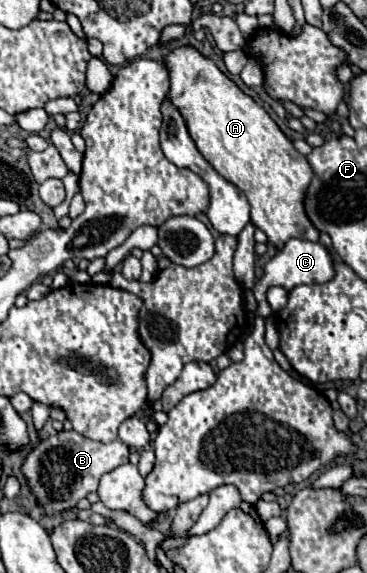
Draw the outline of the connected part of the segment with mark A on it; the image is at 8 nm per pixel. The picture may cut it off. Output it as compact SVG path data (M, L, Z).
M184 46L170 52L166 56L166 68L170 70L170 98L178 108L182 108L182 114L186 116L188 132L196 148L224 180L238 186L246 194L252 208L250 210L252 224L260 228L268 236L268 242L274 244L278 250L290 238L304 238L316 242L320 232L310 222L304 206L306 190L314 176L308 158L294 148L294 144L282 134L278 124L264 112L262 106L258 106L250 96L246 96L228 76L224 76L218 70L218 66L210 58L202 56L198 50Z

